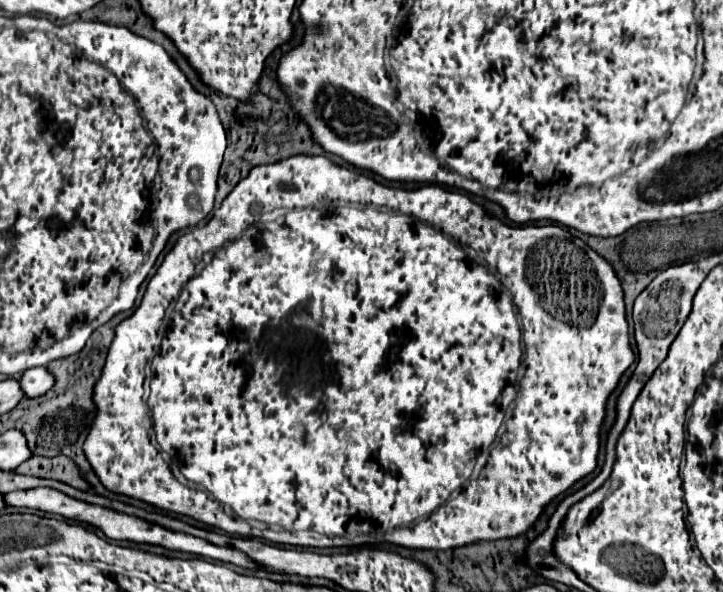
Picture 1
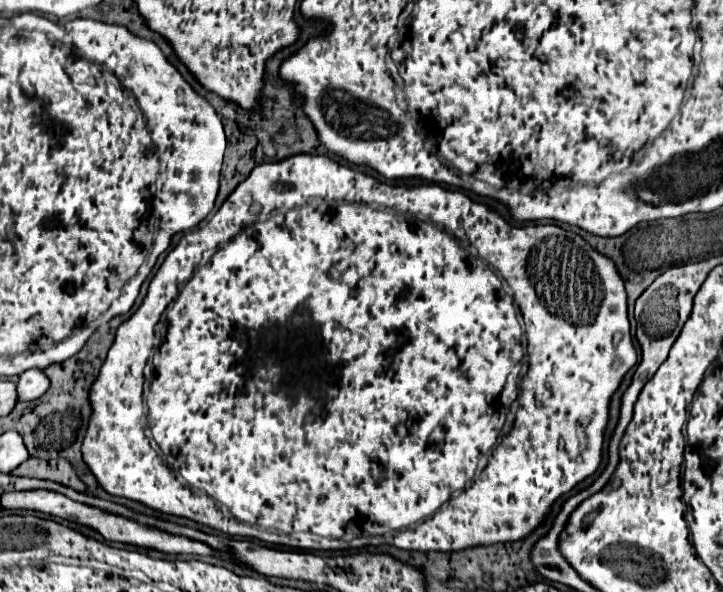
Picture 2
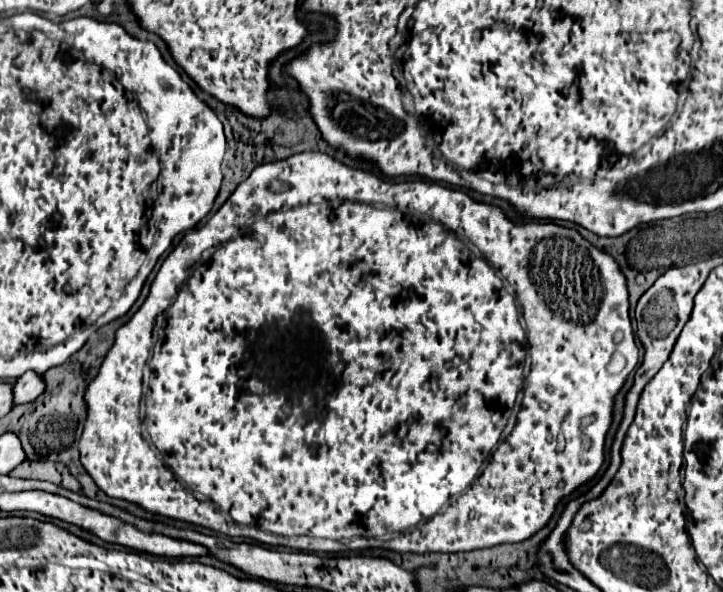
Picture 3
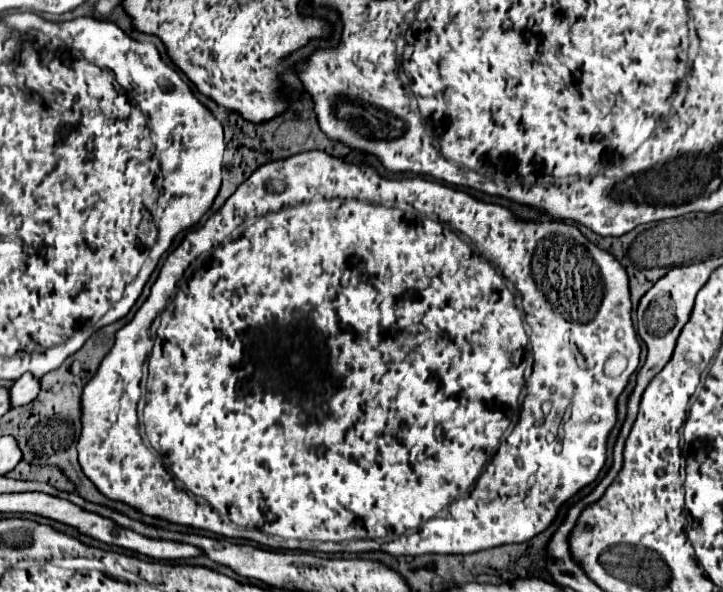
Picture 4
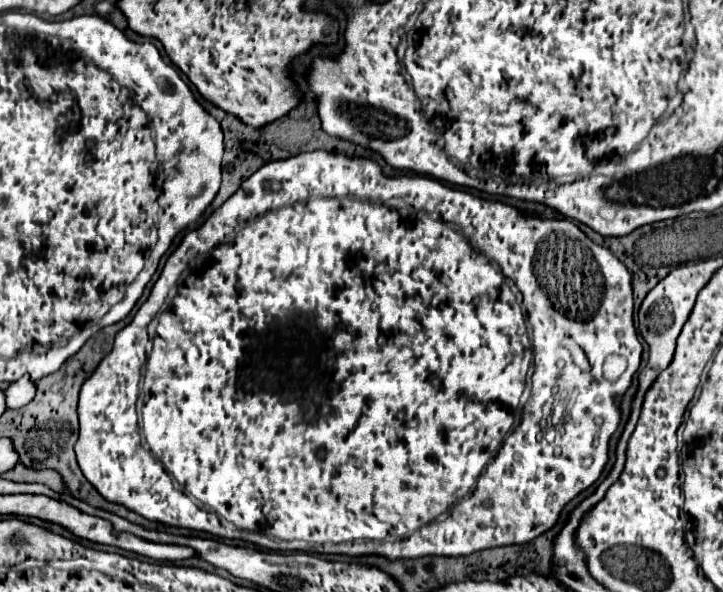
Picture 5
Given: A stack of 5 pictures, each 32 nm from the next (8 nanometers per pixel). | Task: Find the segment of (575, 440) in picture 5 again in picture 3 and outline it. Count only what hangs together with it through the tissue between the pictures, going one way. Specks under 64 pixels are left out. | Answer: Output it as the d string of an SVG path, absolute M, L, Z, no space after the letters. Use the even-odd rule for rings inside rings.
M304 152L304 154L294 154L294 156L290 156L290 158L286 158L286 160L280 160L280 162L268 162L268 164L262 164L262 166L256 166L256 168L254 168L254 172L252 172L252 174L250 174L250 176L248 176L248 180L244 180L244 182L242 182L242 184L240 184L240 186L238 186L238 188L236 188L236 192L234 192L234 194L232 194L232 196L230 196L230 198L228 198L228 200L226 200L226 204L224 204L224 206L222 206L222 208L220 208L220 210L218 210L218 212L216 212L216 214L214 214L214 216L212 216L212 218L210 218L210 220L208 220L208 222L206 222L206 224L204 224L204 226L202 226L202 228L194 228L194 230L190 230L190 232L186 232L186 236L184 236L184 238L182 238L182 240L180 240L180 244L178 244L178 246L176 246L176 248L174 248L174 250L172 250L172 252L170 252L170 254L168 254L168 258L166 258L166 260L164 260L164 264L162 264L162 268L160 268L160 270L158 270L158 274L156 274L156 280L154 280L154 282L152 282L152 286L150 286L150 294L148 294L148 298L146 298L146 302L144 302L144 304L142 304L142 306L140 306L140 310L138 310L138 312L136 312L136 314L134 314L134 316L132 316L132 318L130 318L130 320L128 320L128 322L126 322L126 324L124 324L124 326L122 326L122 328L118 328L118 332L116 332L116 342L114 342L114 346L112 346L112 348L110 348L110 352L108 352L108 354L106 354L106 358L104 358L104 362L102 362L102 366L100 366L100 370L98 370L98 376L96 376L96 378L94 378L94 380L92 380L92 382L90 382L90 384L88 384L88 386L86 386L86 392L84 392L84 402L86 402L86 422L84 422L84 432L82 432L82 438L80 438L80 444L78 444L78 450L80 450L80 462L82 462L82 466L84 466L84 470L86 470L86 472L88 472L88 474L90 474L90 478L92 478L92 480L94 480L94 482L96 482L96 486L98 486L98 488L100 488L100 490L102 490L102 492L104 492L104 494L106 494L106 496L110 496L110 498L122 498L122 500L128 500L128 502L132 502L132 504L138 504L138 506L140 506L140 508L144 508L144 510L146 510L146 512L150 512L150 514L160 514L160 516L166 516L166 518L172 518L172 520L180 520L180 522L188 522L188 524L194 524L194 526L202 526L202 528L208 528L208 530L214 530L214 532L222 532L222 534L226 534L226 536L240 536L240 538L247 538L247 539L252 539L252 540L254 540L254 541L255 541L255 542L257 542L257 543L259 543L259 544L262 544L262 545L266 545L266 546L270 546L270 547L283 547L283 546L284 546L284 547L286 547L286 548L294 548L294 550L312 550L312 552L318 552L318 550L320 550L320 552L342 552L342 550L366 550L366 548L386 548L386 550L392 550L392 552L398 552L398 554L406 554L406 552L414 552L414 554L426 554L426 552L470 552L470 550L478 550L478 548L492 548L492 546L498 546L498 544L506 544L506 542L524 542L524 540L528 540L528 538L530 538L530 536L534 536L534 534L536 534L536 532L538 532L538 530L542 530L542 528L544 528L544 526L546 526L546 524L548 524L548 522L550 522L550 518L552 518L552 514L554 514L554 510L556 510L556 504L558 504L558 502L560 502L560 500L562 500L562 498L566 498L566 496L570 496L570 494L572 494L572 492L574 492L574 490L576 490L576 488L580 488L580 486L582 486L582 484L586 484L586 482L590 482L590 480L592 480L592 478L594 478L594 476L596 476L596 474L598 474L598 470L600 470L600 466L602 466L602 464L604 464L604 442L606 442L606 434L608 434L608 430L610 430L610 426L612 426L612 412L614 412L614 396L616 396L616 394L618 394L618 392L620 392L620 388L622 388L622 386L624 386L624 382L626 382L626 378L628 378L628 374L630 374L630 372L632 372L632 370L634 370L634 368L636 368L636 364L638 364L638 346L636 346L636 336L634 336L634 330L632 330L632 322L630 322L630 314L628 314L628 310L630 310L630 302L628 302L628 288L626 288L626 276L624 276L624 272L620 272L620 266L618 266L618 264L616 264L616 260L614 260L614 258L612 258L612 256L610 256L610 254L606 254L606 252L602 252L602 250L598 250L598 248L596 248L596 246L592 246L592 244L590 244L590 242L588 242L588 240L584 240L584 238L582 238L582 236L580 236L580 232L578 232L578 230L574 230L574 228L566 228L566 226L560 226L560 224L554 224L554 222L548 222L548 224L538 224L538 222L524 222L524 224L516 224L516 222L512 222L512 220L510 220L510 218L508 218L508 216L506 216L506 214L504 214L504 210L500 210L500 208L498 208L498 206L490 206L490 204L482 204L482 202L476 202L476 200L472 200L472 198L470 198L470 196L468 196L468 194L466 194L466 192L460 192L460 190L452 190L452 188L444 188L444 186L440 186L440 184L438 184L438 182L424 182L424 180L416 180L416 182L386 182L386 180L380 180L380 178L378 178L378 176L374 176L374 174L372 174L372 172L366 172L366 170L352 170L352 168L348 168L348 166L344 166L344 164L340 164L340 162L338 162L338 160L334 160L334 158L330 158L330 156L328 156L328 154L322 154L322 152ZM314 198L326 198L326 200L322 200L322 202L320 202L320 204L314 204ZM210 248L214 248L214 254L212 254L212 256L210 256L210 260L208 260L208 262L204 262L204 264L200 264L200 266L196 266L196 264L198 264L198 260L200 260L200 258L202 258L202 252L206 252L206 250L210 250ZM558 270L562 270L562 278L560 278L560 274L558 274ZM192 272L194 272L194 274L192 274ZM498 274L500 274L500 276L502 276L502 278L504 278L504 280L508 280L508 282L510 282L510 284L512 284L512 288L514 288L514 292L515 292L515 296L516 296L516 299L517 299L517 300L520 300L520 304L522 304L522 316L523 316L523 318L524 318L524 320L525 320L525 323L526 323L526 326L528 326L528 332L527 332L527 348L528 348L528 353L529 353L529 355L530 355L530 356L529 356L529 355L527 355L527 357L526 357L526 360L525 360L525 365L524 365L524 346L525 346L525 345L524 345L524 344L525 344L525 342L526 342L526 332L525 332L525 330L524 330L524 329L523 329L523 328L522 328L522 324L520 324L520 314L518 314L518 308L517 308L517 306L516 306L516 304L514 304L514 296L512 296L512 294L510 294L510 292L506 292L506 290L504 290L504 284L502 284L502 280L500 280L500 276L498 276ZM196 290L198 290L198 292L196 292ZM536 290L538 290L538 298L536 298ZM176 292L178 292L178 296L176 296ZM174 296L176 296L176 298L174 298ZM172 298L174 298L174 300L172 300ZM170 302L172 302L172 304L170 304ZM168 304L170 304L170 306L168 306ZM164 308L166 308L166 310L164 310ZM160 312L164 312L164 324L162 324L162 332L160 332L160 338L158 338L158 342L156 342L156 344L155 344L155 339L154 339L154 337L153 337L153 334L152 334L152 320L156 320L156 316L158 316L158 314L160 314ZM480 320L484 320L484 322L480 322ZM568 344L570 344L570 346L572 346L572 350L574 350L574 354L572 354L572 350L570 350L570 346L568 346ZM153 346L154 346L154 354L152 354L152 349L153 349ZM614 352L620 352L620 354L622 354L622 356L624 356L624 358L626 358L626 368L624 368L624 370L622 370L622 372L620 372L620 374L616 374L616 376L612 376L612 374L608 374L608 372L606 372L606 364L608 364L608 362L610 362L610 358L612 358L612 354L614 354ZM150 354L152 354L152 360L150 360L150 372L152 372L152 374L150 374L150 382L148 382L148 386L150 386L150 390L148 390L148 394L146 394L146 416L144 416L144 412L141 412L141 408L140 408L140 398L142 398L142 377L143 377L143 368L144 368L144 367L145 367L145 365L146 365L146 364L147 364L147 362L148 362L148 360L149 360L149 358L150 358ZM568 354L572 354L572 356L570 356L570 358L568 358ZM530 357L531 357L531 358L530 358ZM531 359L532 359L532 361L531 361ZM560 368L562 368L562 372L560 372ZM522 370L523 370L523 375L524 375L524 376L525 376L525 377L526 377L526 376L528 376L528 374L529 374L529 373L530 373L530 376L528 376L528 378L526 378L526 380L524 380L524 376L522 376ZM478 372L480 372L480 374L478 374ZM522 384L524 384L524 394L523 394L523 390L521 390L521 391L520 391L520 388L522 388ZM518 392L519 392L519 394L518 394ZM516 396L517 396L517 400L516 400ZM523 396L524 396L524 400L522 400L522 398L523 398ZM521 401L522 401L522 408L521 408ZM514 402L516 402L516 403L515 403L515 404L517 404L517 405L519 405L519 406L520 406L520 412L518 412L518 422L516 422L516 420L517 420L517 419L516 419L516 415L514 415L514 413L513 413L513 415L510 415L510 408L512 408L512 406L514 406ZM536 404L538 404L538 406L536 406ZM508 416L510 416L510 417L509 417L509 419L508 419ZM143 417L144 417L144 418L143 418ZM506 422L508 422L508 424L507 424L507 425L506 425ZM515 424L516 424L516 426L515 426ZM140 426L142 426L142 428L140 428ZM504 426L506 426L506 427L505 427L505 429L504 429ZM513 427L514 427L514 430L512 430L512 429L513 429ZM503 430L504 430L504 431L503 431ZM511 431L512 431L512 434L510 434L510 433L511 433ZM509 434L510 434L510 436L508 436L508 435L509 435ZM500 437L501 437L501 442L500 442L500 446L498 446L498 450L496 450L496 452L494 452L494 454L492 454L492 450L494 450L494 446L496 446L496 444L498 444L498 442L499 442L499 440L500 440ZM507 437L508 437L508 438L507 438ZM505 438L506 438L506 440L504 440L504 439L505 439ZM416 440L420 440L420 444L416 444ZM548 440L552 440L552 442L548 442ZM502 441L504 441L504 442L502 442ZM520 442L522 442L522 450L520 450ZM446 450L450 450L450 452L446 452ZM104 452L106 452L106 454L104 454ZM490 454L492 454L492 458L490 458ZM488 458L490 458L490 462L488 462L488 466L486 466L486 468L484 468L484 472L482 472L482 474L480 474L480 476L476 476L476 472L480 472L480 466L482 466L482 462L484 462L484 460L488 460ZM182 472L184 472L184 474L182 474ZM176 476L178 476L178 478L180 478L180 480L184 480L184 484L180 484L180 482L178 482L178 480L176 480ZM514 490L516 490L516 492L514 492ZM192 492L194 492L194 494L192 494ZM506 494L508 494L508 496L506 496Z

